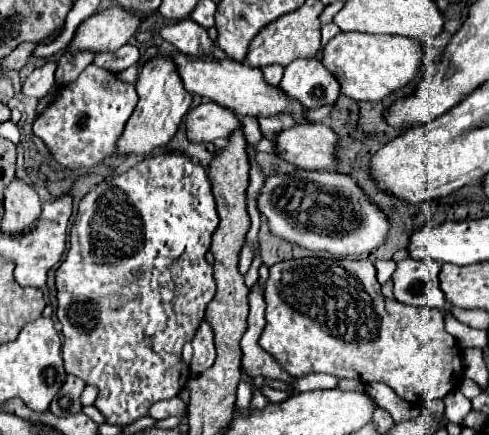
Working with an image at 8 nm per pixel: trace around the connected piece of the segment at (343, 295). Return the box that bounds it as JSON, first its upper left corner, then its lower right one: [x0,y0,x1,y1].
[260,258,462,405]

